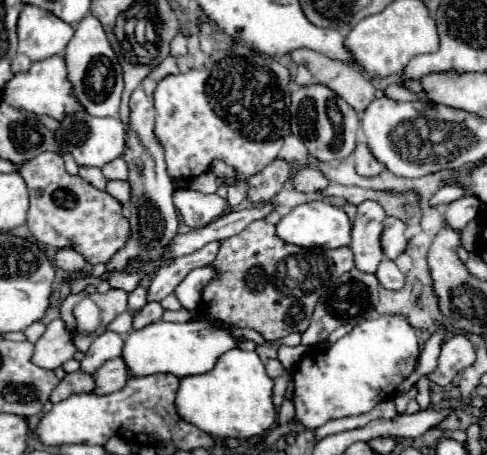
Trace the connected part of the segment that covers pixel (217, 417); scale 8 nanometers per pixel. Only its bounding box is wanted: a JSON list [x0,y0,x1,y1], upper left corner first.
[176,347,276,439]

